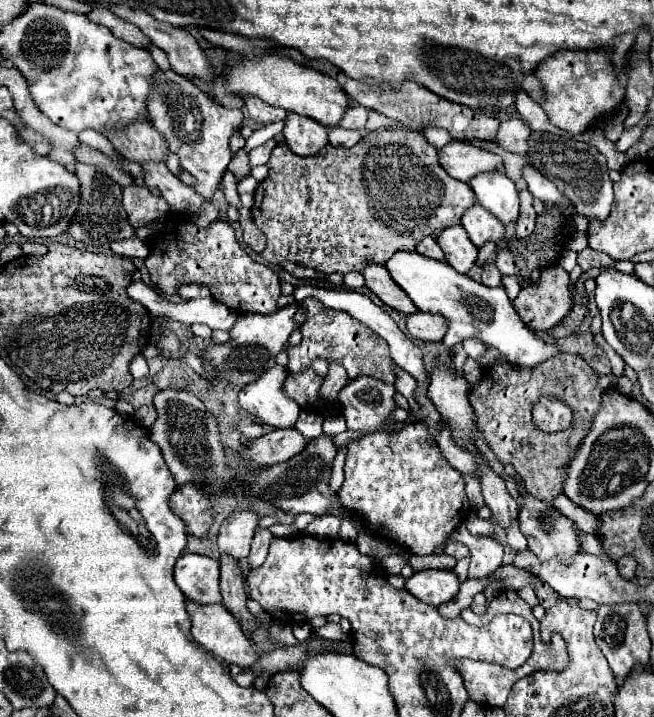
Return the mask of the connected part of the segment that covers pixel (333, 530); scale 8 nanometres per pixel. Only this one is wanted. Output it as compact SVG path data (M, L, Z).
M320 515L314 517L314 521L304 529L306 535L314 535L314 537L336 537L340 529L340 521L332 515Z

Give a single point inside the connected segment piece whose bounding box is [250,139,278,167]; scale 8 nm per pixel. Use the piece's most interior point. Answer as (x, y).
(260, 155)

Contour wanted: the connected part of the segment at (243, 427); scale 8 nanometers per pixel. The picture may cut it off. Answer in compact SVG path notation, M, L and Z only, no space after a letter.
M252 419L241 421L237 428L248 439L256 439L264 435L263 426Z

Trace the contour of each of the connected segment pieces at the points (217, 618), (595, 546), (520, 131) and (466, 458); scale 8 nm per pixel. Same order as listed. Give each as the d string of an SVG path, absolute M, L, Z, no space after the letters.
M186 599L186 611L192 621L192 637L214 657L220 657L228 665L240 665L240 667L252 667L258 661L258 655L254 651L254 645L240 629L240 623L228 613L224 605L200 605Z
M577 530L578 536L580 537L580 543L582 545L582 549L590 554L596 555L603 559L612 560L604 551L601 543L597 539L596 536L590 535L588 533L584 533L582 530Z
M512 117L500 123L498 129L498 145L502 145L506 151L512 153L524 153L526 155L526 139L530 137L530 129L524 125L524 121L520 117Z
M442 423L442 429L438 433L438 445L440 445L440 451L442 455L446 457L446 461L460 473L476 473L476 461L474 457L460 449L454 441L452 441L452 435L448 431L448 427Z

